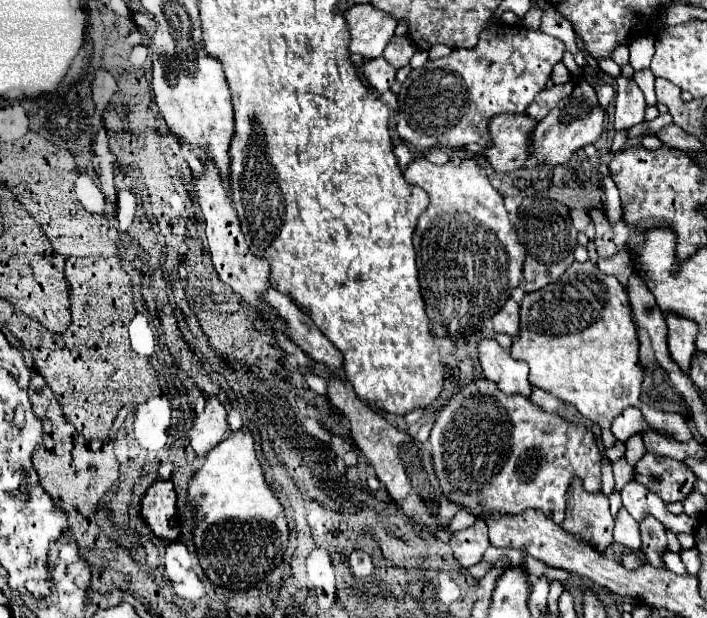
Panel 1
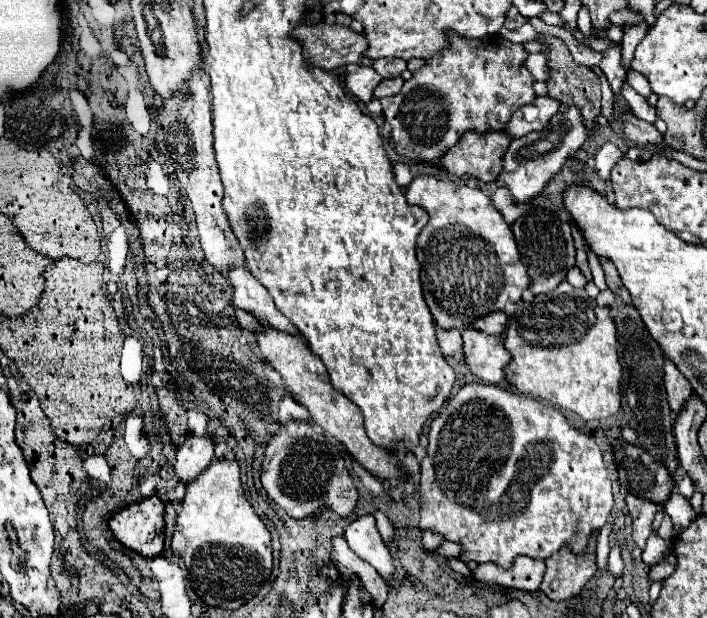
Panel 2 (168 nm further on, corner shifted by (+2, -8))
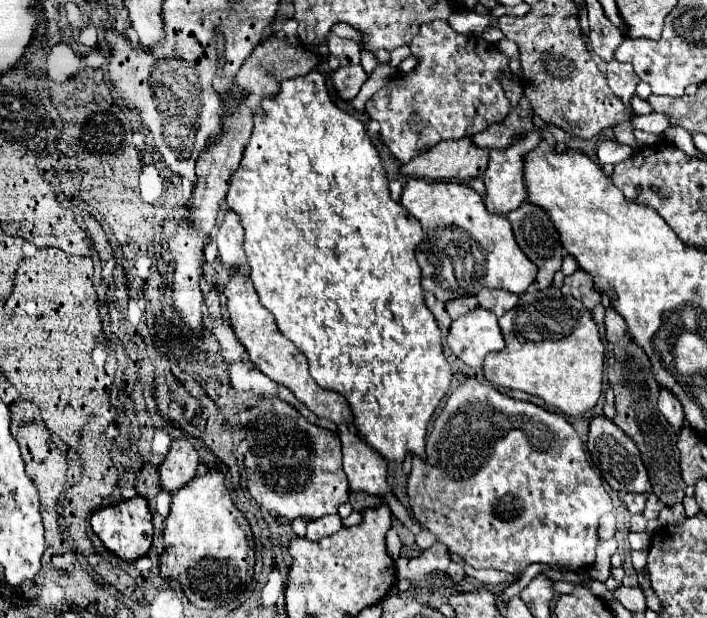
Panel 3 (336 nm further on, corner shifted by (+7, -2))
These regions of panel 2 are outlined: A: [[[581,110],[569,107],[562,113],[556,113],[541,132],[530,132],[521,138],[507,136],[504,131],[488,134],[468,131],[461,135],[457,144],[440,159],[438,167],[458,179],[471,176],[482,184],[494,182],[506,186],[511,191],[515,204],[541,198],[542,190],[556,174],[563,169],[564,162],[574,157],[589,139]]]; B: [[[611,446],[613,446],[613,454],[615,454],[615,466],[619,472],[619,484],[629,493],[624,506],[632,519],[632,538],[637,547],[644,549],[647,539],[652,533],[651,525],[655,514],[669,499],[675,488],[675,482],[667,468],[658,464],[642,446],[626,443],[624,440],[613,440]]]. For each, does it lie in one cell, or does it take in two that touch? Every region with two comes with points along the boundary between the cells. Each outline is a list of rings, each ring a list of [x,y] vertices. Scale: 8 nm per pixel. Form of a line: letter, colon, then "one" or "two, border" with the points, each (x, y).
A: two, border (512, 139), (502, 155), (501, 170), (497, 177), (497, 183)
B: two, border (629, 493), (648, 499), (660, 506)

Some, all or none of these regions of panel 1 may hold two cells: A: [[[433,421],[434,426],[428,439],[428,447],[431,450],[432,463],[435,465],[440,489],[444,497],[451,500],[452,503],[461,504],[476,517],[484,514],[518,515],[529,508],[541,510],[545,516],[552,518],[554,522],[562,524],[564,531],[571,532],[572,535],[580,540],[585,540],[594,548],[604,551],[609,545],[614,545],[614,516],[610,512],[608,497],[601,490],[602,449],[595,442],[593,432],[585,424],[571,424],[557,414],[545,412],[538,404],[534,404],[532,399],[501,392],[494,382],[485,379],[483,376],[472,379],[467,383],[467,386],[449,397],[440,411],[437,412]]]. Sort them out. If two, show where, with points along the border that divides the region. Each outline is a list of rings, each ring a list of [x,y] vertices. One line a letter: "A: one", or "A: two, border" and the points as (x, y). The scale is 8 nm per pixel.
A: two, border (600, 489), (589, 491), (576, 477), (565, 492), (565, 508), (562, 523)

